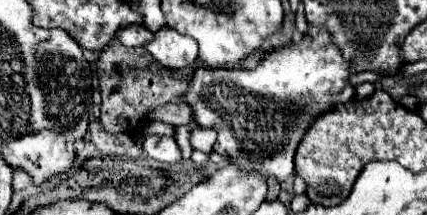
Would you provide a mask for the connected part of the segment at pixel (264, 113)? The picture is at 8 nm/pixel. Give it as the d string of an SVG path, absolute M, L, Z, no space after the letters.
M320 29L316 35L306 33L298 43L268 51L254 69L196 67L188 79L190 89L180 101L192 109L192 123L196 127L214 129L218 133L214 143L216 153L226 155L242 169L260 173L266 181L274 177L278 183L284 183L294 175L294 155L310 125L324 113L332 111L336 103L350 103L356 97L356 87L348 85L350 77L350 61L346 61L340 47L332 43L330 33Z

